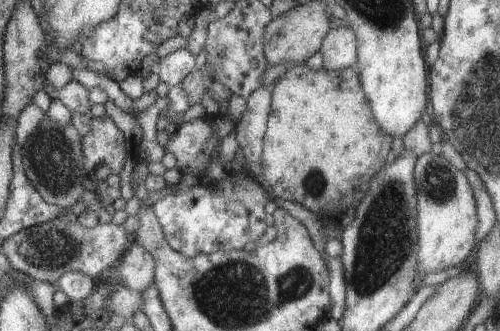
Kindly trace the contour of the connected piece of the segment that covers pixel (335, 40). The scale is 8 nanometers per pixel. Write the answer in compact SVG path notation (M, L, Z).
M349 27L331 29L322 41L320 52L327 70L351 68L357 72L358 41L354 29Z

